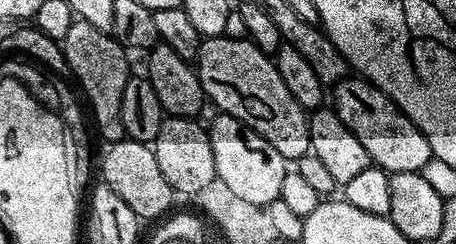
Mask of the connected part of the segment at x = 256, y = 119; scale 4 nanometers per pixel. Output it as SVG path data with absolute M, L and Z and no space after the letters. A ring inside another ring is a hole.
M226 36L207 38L200 46L198 72L205 98L211 104L213 101L219 112L229 113L255 133L263 133L275 149L287 150L287 145L294 144L300 133L302 137L305 132L306 109L286 87L275 60L251 40Z

